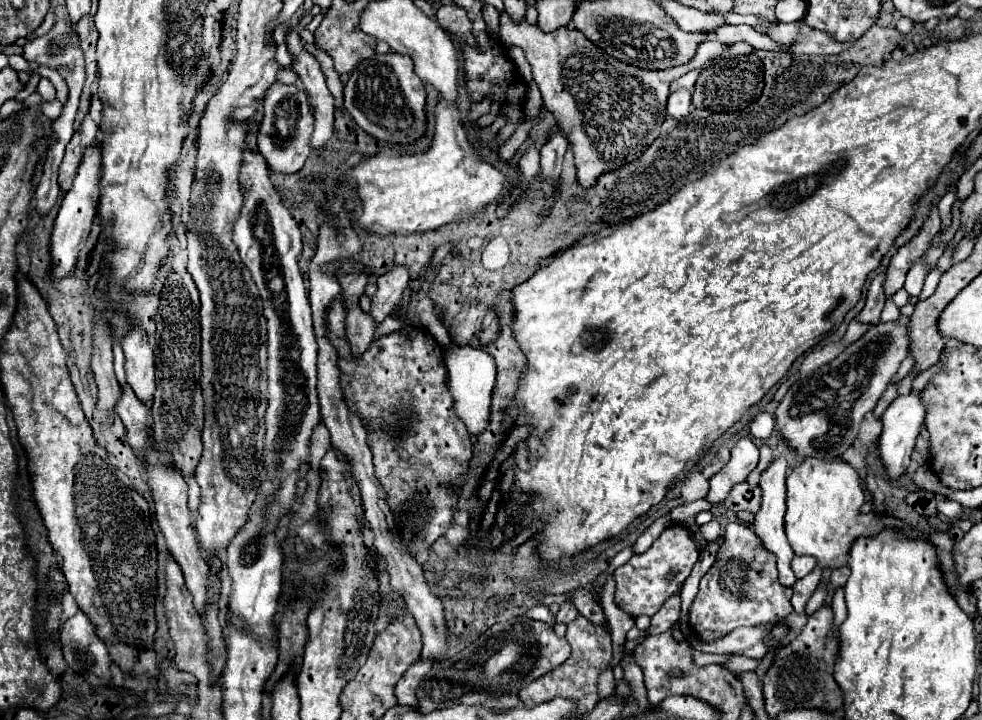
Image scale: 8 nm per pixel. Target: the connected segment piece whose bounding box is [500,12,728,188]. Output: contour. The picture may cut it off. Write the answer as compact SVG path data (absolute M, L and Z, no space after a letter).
M506 12L500 14L500 40L506 46L520 46L524 50L526 60L532 66L532 78L542 92L544 106L554 114L558 126L568 134L574 152L574 164L578 170L576 174L584 188L594 186L596 176L600 176L602 172L620 168L622 164L628 164L628 160L634 160L634 156L640 156L652 144L652 140L658 138L660 126L666 118L666 98L670 94L668 86L674 78L680 78L690 70L704 68L708 62L722 62L728 48L724 42L706 40L698 44L696 54L692 56L694 60L690 60L690 64L686 62L668 70L650 72L612 58L610 54L602 52L602 48L598 48L594 42L590 42L580 30L570 30L568 26L562 26L554 32L544 32L538 24L528 24L526 18L522 22L514 22Z

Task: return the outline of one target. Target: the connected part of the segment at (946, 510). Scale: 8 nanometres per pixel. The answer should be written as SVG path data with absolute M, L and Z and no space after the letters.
M942 500L938 502L938 510L948 518L948 520L960 520L960 516L966 512L966 508L954 500Z

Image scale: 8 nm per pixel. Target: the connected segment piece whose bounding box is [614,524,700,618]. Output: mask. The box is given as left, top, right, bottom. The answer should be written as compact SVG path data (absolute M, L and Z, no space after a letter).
M682 524L668 526L644 554L632 556L632 560L628 564L624 564L622 568L618 568L614 572L616 606L622 608L624 612L628 612L632 618L642 616L642 614L654 616L658 612L658 608L672 594L680 592L684 580L688 578L688 574L698 558L700 558L700 552L698 552L698 546L696 546L690 530L684 528Z

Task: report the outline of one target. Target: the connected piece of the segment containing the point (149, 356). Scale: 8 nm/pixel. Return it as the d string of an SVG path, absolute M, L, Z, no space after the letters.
M136 326L122 340L124 356L126 356L126 378L138 400L146 406L152 404L152 396L156 390L154 384L154 352L148 344L146 334Z

